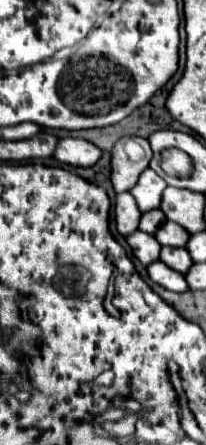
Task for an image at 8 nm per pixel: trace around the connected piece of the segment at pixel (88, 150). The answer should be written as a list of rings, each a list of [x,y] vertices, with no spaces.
[[[63,138],[57,142],[53,158],[61,164],[89,168],[101,158],[101,150],[81,138]]]

